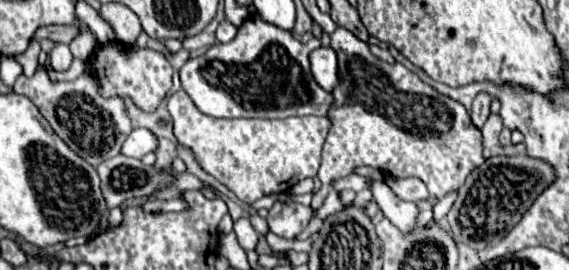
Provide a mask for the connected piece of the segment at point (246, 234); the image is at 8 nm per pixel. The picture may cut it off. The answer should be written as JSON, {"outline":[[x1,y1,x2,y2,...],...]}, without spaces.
{"outline":[[238,218,234,220,234,232,238,236,238,242,244,250,254,250,256,242,258,242,258,234,254,232,252,224,248,218]]}

